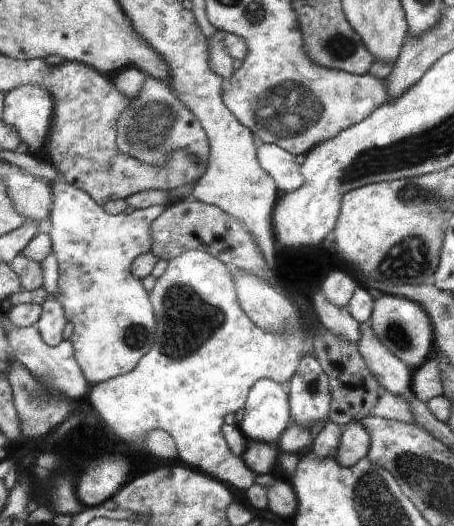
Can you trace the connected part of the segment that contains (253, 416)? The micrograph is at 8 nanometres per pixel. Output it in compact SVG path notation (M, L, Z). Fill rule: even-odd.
M259 379L247 395L244 415L237 427L246 440L275 446L291 425L291 420L286 386L271 379Z

